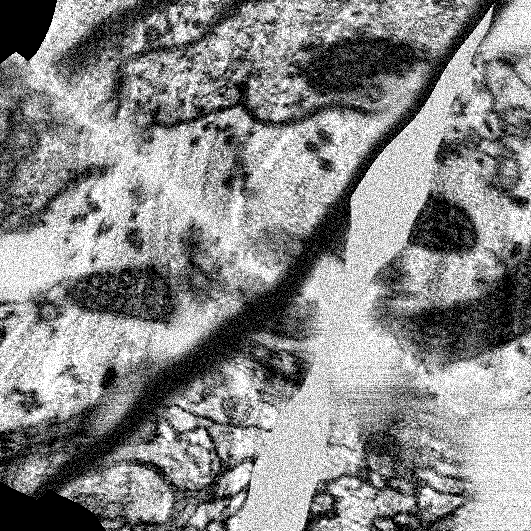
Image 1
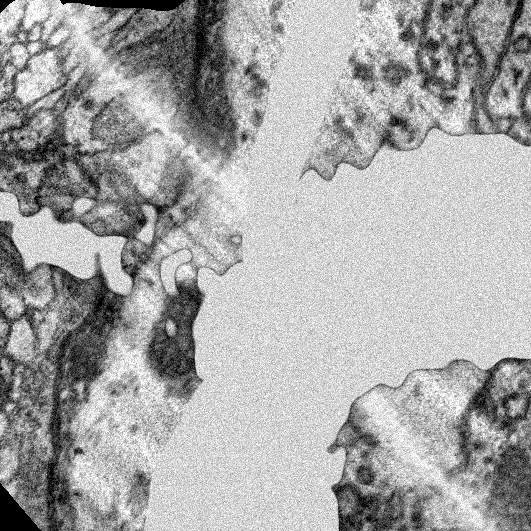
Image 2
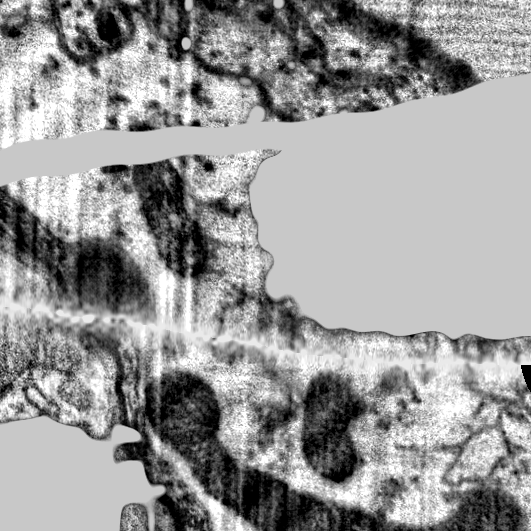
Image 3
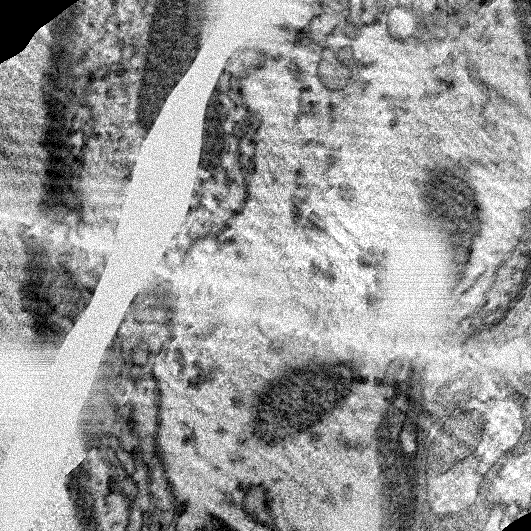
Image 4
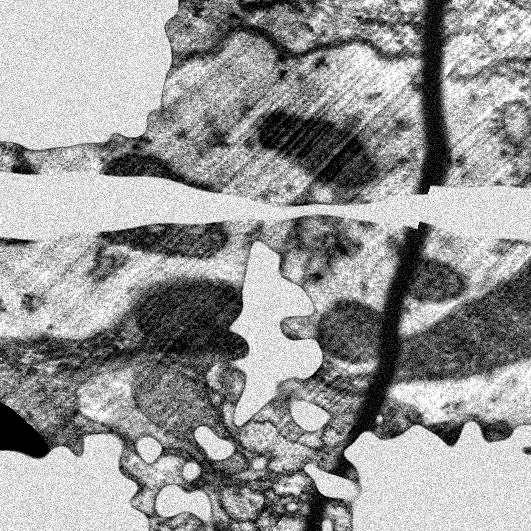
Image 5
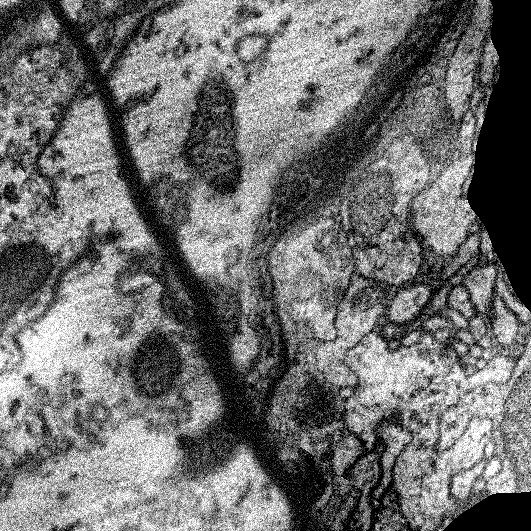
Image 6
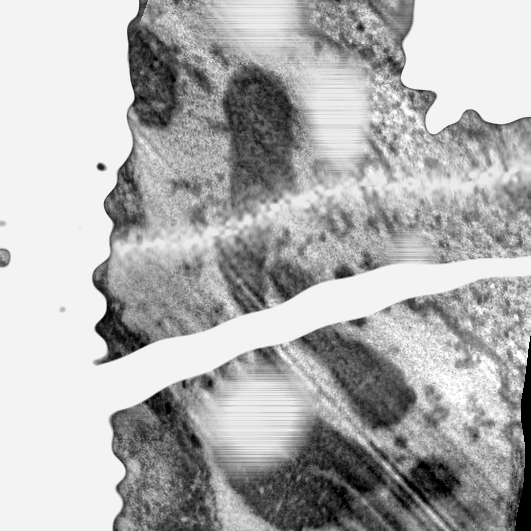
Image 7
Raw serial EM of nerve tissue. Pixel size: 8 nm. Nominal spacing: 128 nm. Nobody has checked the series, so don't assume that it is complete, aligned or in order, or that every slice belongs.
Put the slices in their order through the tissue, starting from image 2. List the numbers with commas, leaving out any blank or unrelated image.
2, 4, 6, 1, 3, 5, 7

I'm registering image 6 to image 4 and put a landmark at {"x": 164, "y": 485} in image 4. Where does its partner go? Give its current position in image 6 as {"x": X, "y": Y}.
{"x": 172, "y": 7}

